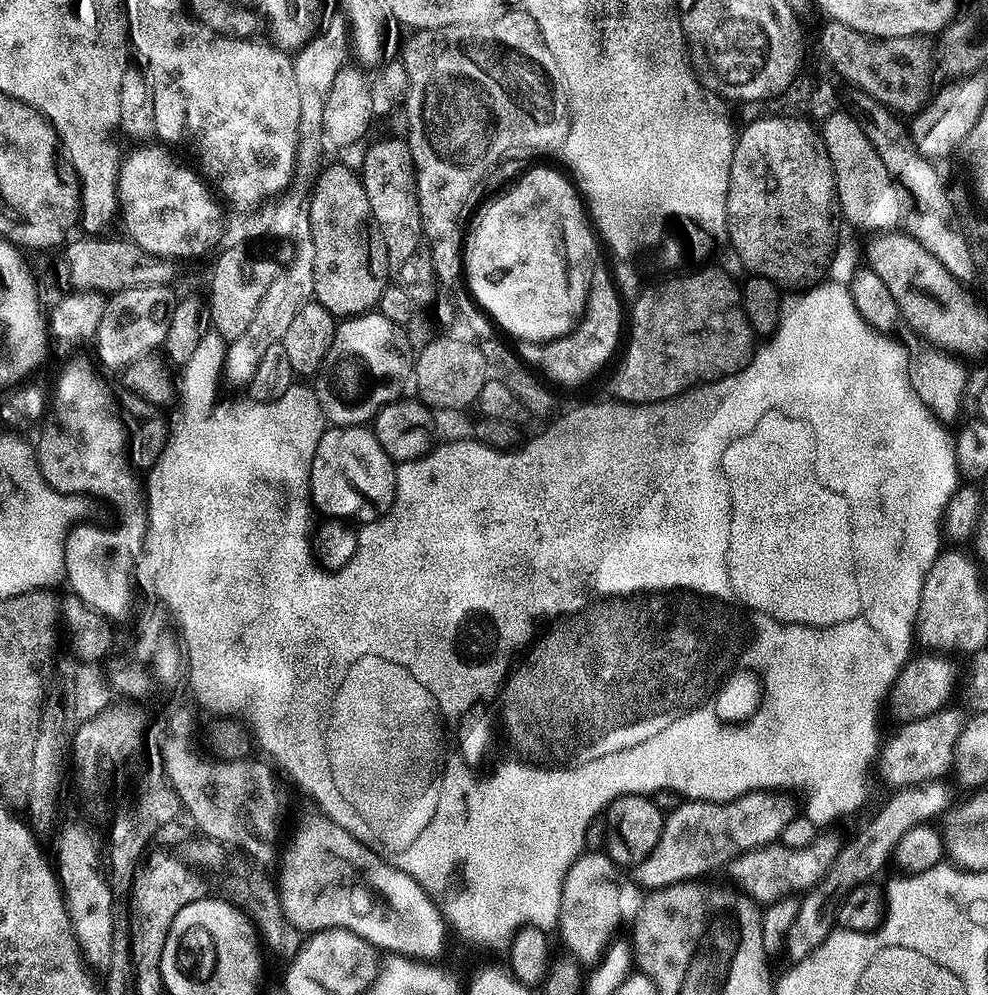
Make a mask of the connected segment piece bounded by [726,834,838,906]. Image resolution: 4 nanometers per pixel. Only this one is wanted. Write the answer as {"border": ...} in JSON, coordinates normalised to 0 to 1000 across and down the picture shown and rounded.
{"border":[[[827,839],[826,845],[819,852],[800,854],[791,847],[777,848],[774,852],[764,852],[762,856],[743,862],[736,869],[735,877],[746,888],[748,895],[766,910],[776,911],[791,901],[813,898],[823,892],[836,878],[836,874],[844,866],[848,855],[840,841]]]}

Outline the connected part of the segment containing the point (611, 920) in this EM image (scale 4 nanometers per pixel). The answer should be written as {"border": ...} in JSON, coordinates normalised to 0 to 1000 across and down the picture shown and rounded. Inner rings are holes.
{"border":[[[592,855],[579,867],[571,883],[565,938],[575,951],[574,956],[588,970],[602,970],[624,940],[623,932],[628,929],[628,888],[623,885],[623,876],[626,869],[610,855]]]}

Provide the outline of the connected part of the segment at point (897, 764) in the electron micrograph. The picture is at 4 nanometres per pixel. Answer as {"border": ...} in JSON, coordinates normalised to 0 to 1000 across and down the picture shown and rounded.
{"border":[[[961,710],[937,722],[912,727],[889,761],[889,773],[896,784],[910,794],[959,781],[968,767],[968,751],[977,725],[978,717],[974,713]]]}

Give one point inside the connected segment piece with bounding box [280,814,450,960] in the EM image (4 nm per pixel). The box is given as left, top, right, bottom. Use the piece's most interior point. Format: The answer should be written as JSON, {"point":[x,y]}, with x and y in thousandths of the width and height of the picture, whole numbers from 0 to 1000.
{"point":[337,885]}

